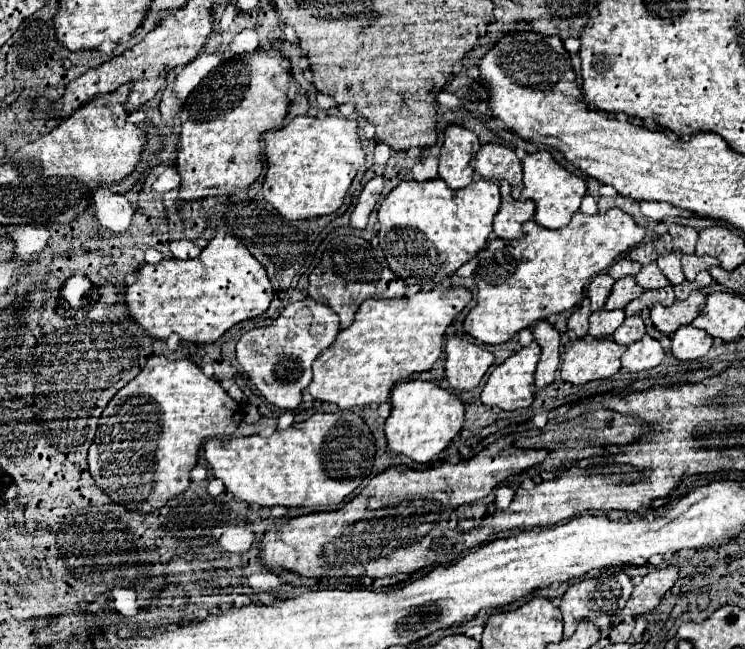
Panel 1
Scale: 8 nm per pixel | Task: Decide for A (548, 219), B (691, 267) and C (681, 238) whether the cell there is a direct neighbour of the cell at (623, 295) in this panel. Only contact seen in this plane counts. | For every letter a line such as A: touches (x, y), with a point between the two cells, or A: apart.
A: apart
B: apart
C: apart

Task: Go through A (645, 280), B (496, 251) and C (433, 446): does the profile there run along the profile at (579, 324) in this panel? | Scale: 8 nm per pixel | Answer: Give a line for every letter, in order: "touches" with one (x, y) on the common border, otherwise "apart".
A: apart
B: touches (578, 303)
C: apart

